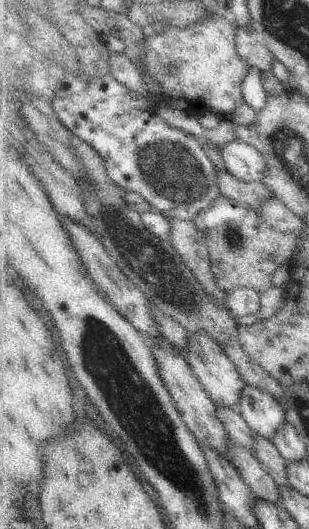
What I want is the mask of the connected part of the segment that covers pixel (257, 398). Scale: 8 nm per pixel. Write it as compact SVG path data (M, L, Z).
M252 385L244 390L238 409L244 414L255 434L272 441L278 430L288 421L281 401L272 392Z

